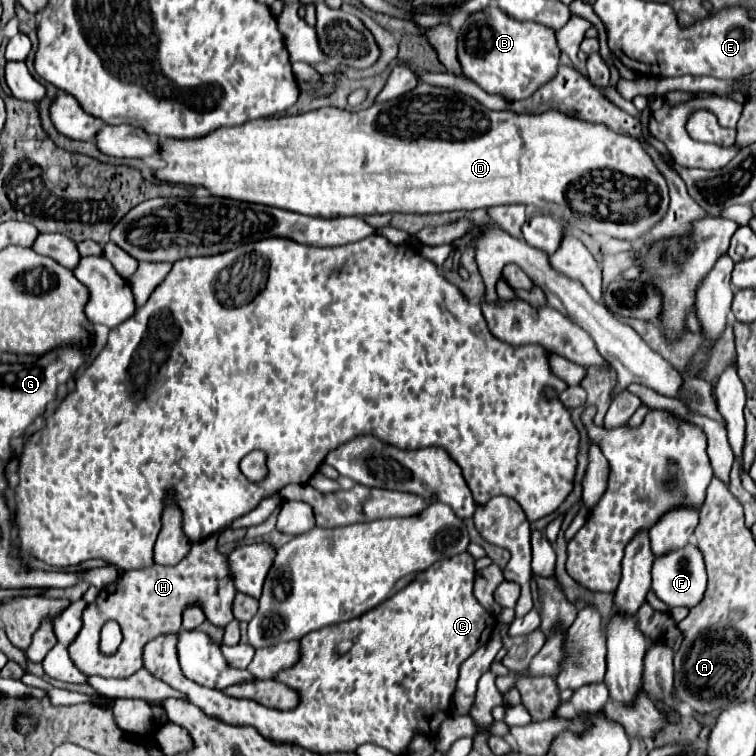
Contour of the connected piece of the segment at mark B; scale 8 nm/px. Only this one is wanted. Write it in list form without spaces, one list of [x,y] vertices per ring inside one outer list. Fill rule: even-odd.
[[[491,4],[481,12],[469,14],[459,30],[457,56],[463,74],[490,94],[501,92],[508,102],[528,98],[555,78],[559,54],[553,28],[537,22],[517,22]]]

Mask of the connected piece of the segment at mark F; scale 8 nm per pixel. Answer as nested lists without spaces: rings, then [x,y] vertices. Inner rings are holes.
[[[687,544],[681,552],[671,552],[669,556],[661,556],[661,560],[653,562],[653,586],[651,590],[655,596],[667,604],[669,610],[683,606],[683,608],[693,608],[701,602],[703,592],[705,592],[705,564],[701,552],[695,548],[695,544]]]

